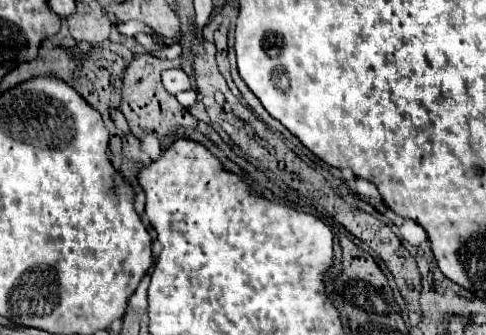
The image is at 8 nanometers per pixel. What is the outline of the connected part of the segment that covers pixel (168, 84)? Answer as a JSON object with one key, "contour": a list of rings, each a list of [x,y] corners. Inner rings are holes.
{"contour":[[[164,70],[162,74],[162,84],[170,94],[178,94],[182,90],[192,88],[192,80],[184,70]]]}

